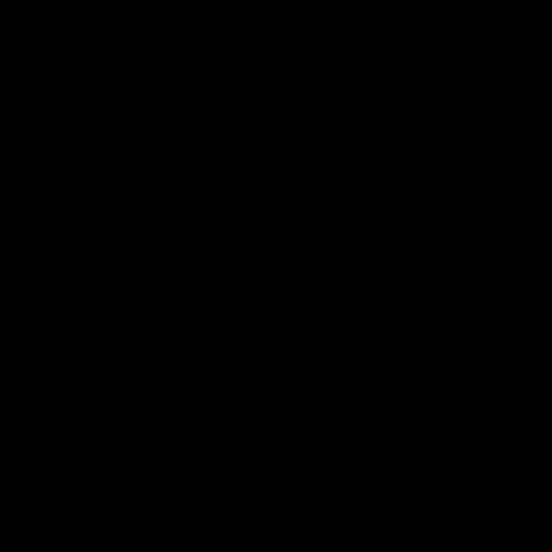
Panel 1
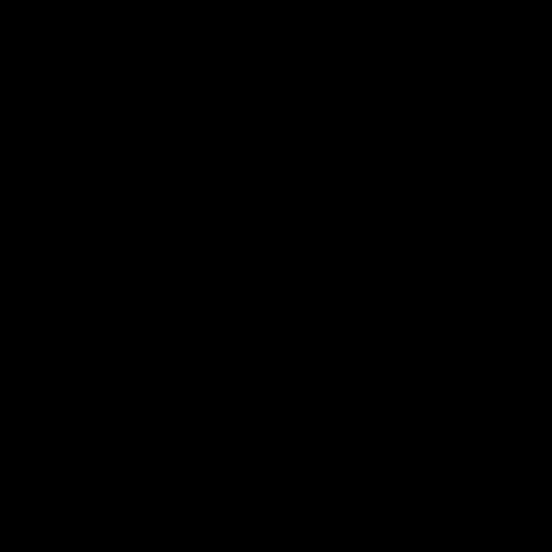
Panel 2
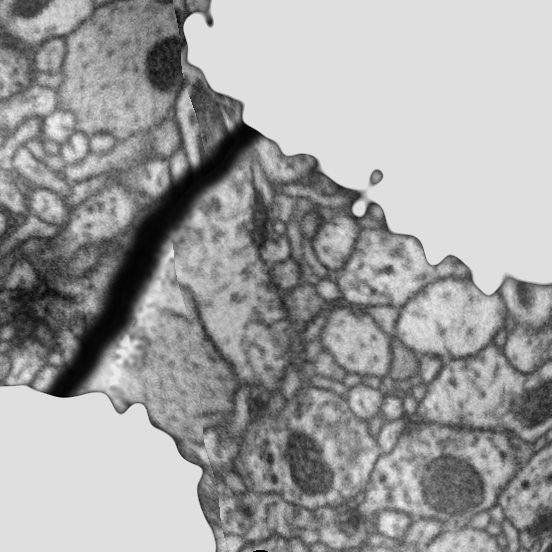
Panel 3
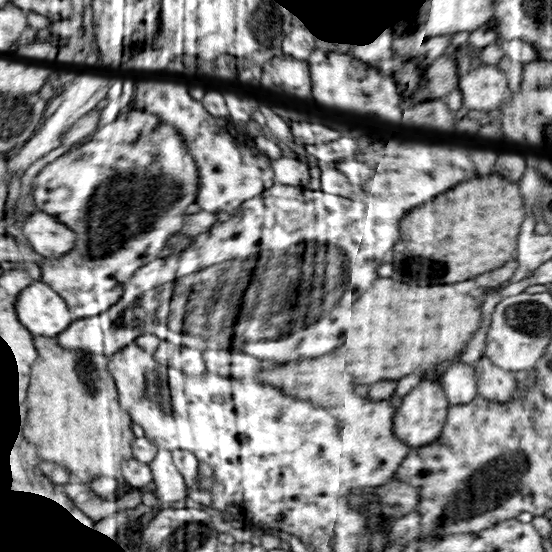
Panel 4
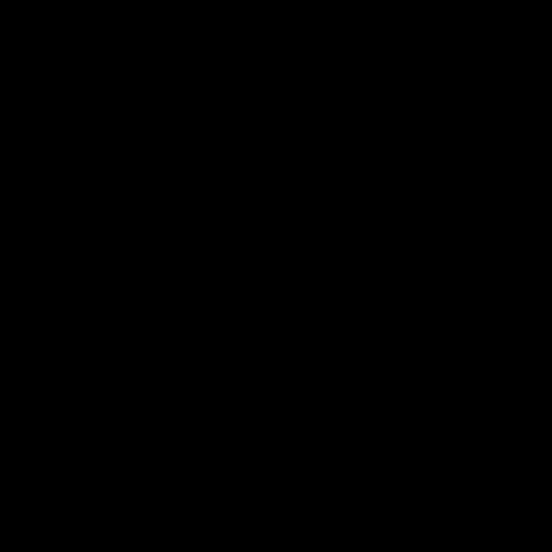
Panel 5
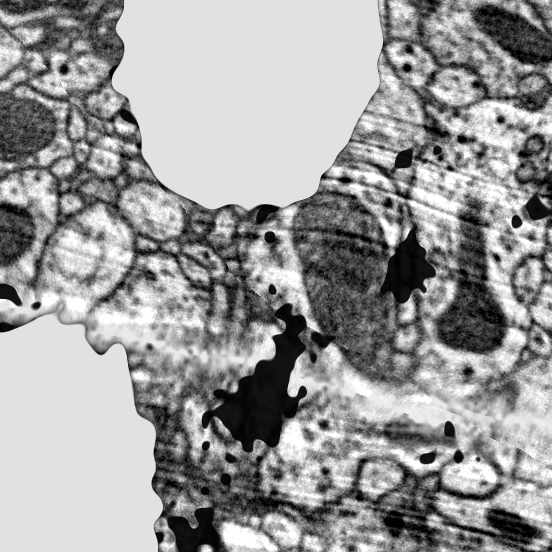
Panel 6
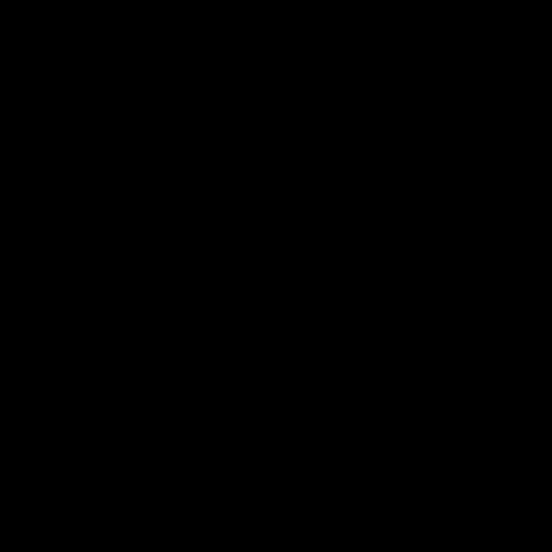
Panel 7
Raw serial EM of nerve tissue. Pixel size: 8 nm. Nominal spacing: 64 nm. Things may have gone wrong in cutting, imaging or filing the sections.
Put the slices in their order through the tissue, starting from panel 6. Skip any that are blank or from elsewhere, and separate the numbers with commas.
6, 4, 3

